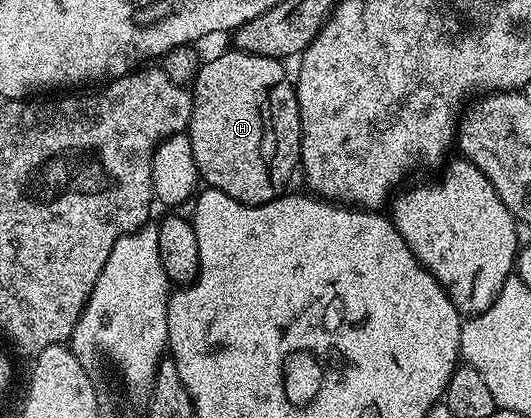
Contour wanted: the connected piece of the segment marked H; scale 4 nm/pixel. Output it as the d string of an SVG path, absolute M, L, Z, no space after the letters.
M230 50L230 52L223 53L222 56L215 57L214 60L206 59L202 63L201 69L197 71L197 77L191 81L193 109L191 110L187 135L191 142L191 154L195 154L195 166L197 167L198 177L208 187L218 188L220 192L235 198L240 204L266 204L271 202L276 196L286 195L288 188L285 187L288 186L289 179L293 176L293 171L296 173L299 168L301 159L301 115L297 105L297 89L290 73L289 76L285 73L285 66L280 60L272 60L266 56L251 54L250 52Z

